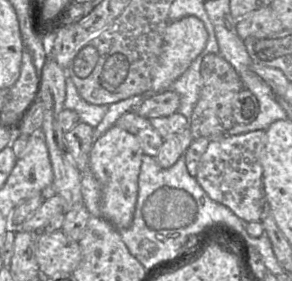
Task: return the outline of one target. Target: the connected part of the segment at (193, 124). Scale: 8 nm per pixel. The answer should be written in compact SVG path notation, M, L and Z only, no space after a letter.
M219 53L207 55L201 65L203 87L198 102L189 117L189 129L193 138L205 138L223 134L235 125L249 124L260 109L257 97L244 87L236 69Z

